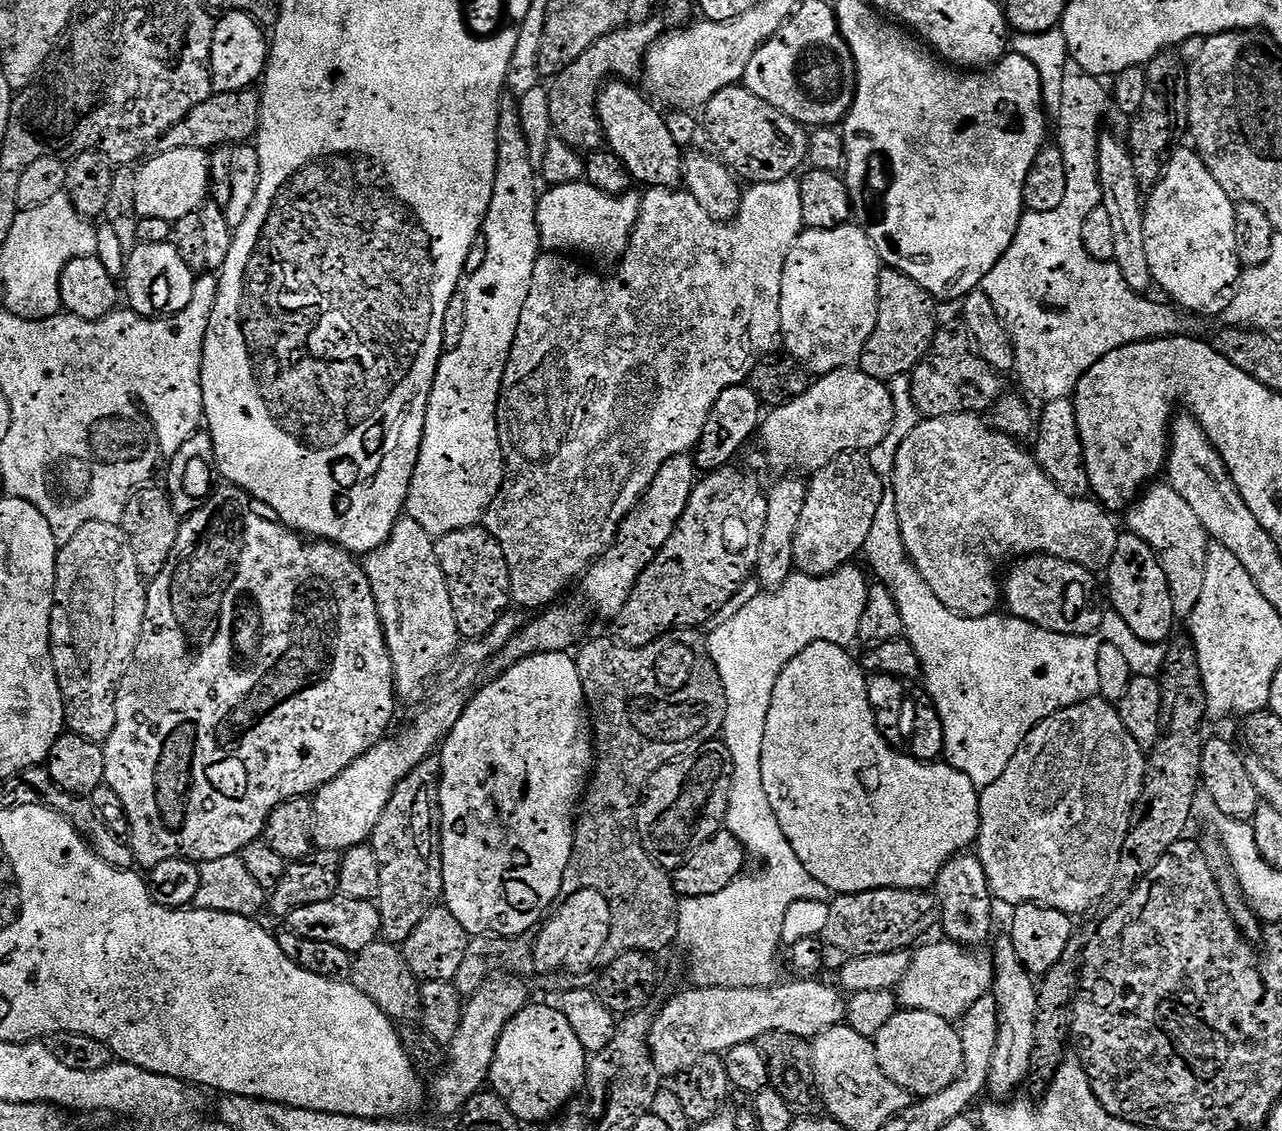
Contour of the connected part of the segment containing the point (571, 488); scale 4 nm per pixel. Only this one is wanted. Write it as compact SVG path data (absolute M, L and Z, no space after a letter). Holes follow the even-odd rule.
M791 178L776 182L766 182L765 184L755 184L753 183L747 191L743 193L743 200L740 204L740 212L737 213L735 219L731 222L723 222L718 220L710 209L704 204L704 202L696 195L694 195L690 190L684 190L680 192L679 187L674 188L662 188L657 186L652 186L647 189L648 193L643 193L640 202L640 217L638 222L634 226L632 231L632 236L628 240L628 248L624 252L623 256L620 257L618 261L617 270L613 276L595 276L592 272L587 272L580 264L575 264L573 257L568 254L557 254L555 251L548 250L545 251L537 258L536 265L534 266L534 278L535 280L540 280L540 284L536 284L536 288L560 288L560 292L533 292L527 294L526 303L522 306L522 315L518 320L518 331L514 336L514 342L516 345L512 348L512 360L518 362L518 360L526 360L526 370L518 372L513 375L507 375L504 381L508 384L508 388L536 388L536 392L544 392L544 420L556 420L556 456L552 456L552 460L548 460L548 464L540 464L540 468L523 468L521 464L517 463L515 467L507 473L506 479L504 481L504 487L501 488L500 493L494 498L494 502L489 506L487 514L484 515L482 524L483 527L488 529L488 533L494 537L498 543L502 546L504 551L504 557L508 563L508 577L512 579L512 590L510 593L511 599L516 600L524 608L540 608L543 609L545 606L551 605L552 600L572 579L577 576L577 578L583 577L587 573L590 565L597 558L604 555L608 551L610 546L602 546L602 536L604 532L608 530L619 529L618 518L616 518L616 506L622 502L624 494L630 492L630 488L636 488L638 486L644 492L647 491L650 486L652 479L650 473L655 471L658 466L672 456L682 455L684 453L691 453L695 449L696 445L700 442L703 436L703 428L706 426L707 419L710 418L711 408L714 406L718 400L718 396L722 394L724 390L728 387L734 387L736 384L743 384L749 379L749 376L754 369L761 367L764 355L771 350L775 344L778 344L778 337L781 335L780 330L780 295L776 293L776 280L782 280L782 272L780 271L780 264L786 266L786 258L790 254L790 249L788 249L788 244L794 246L792 236L798 239L799 234L796 233L796 228L799 228L802 232L805 231L806 225L803 220L803 208L802 208L802 194L800 193L800 181L796 178ZM634 348L640 348L644 356L632 356L630 352L634 352Z

